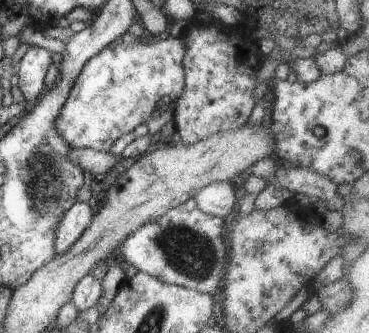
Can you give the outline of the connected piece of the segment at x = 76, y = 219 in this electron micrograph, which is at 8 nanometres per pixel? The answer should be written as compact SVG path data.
M74 202L71 208L62 216L54 234L53 248L55 254L64 254L76 243L82 232L92 220L89 205L84 202Z

